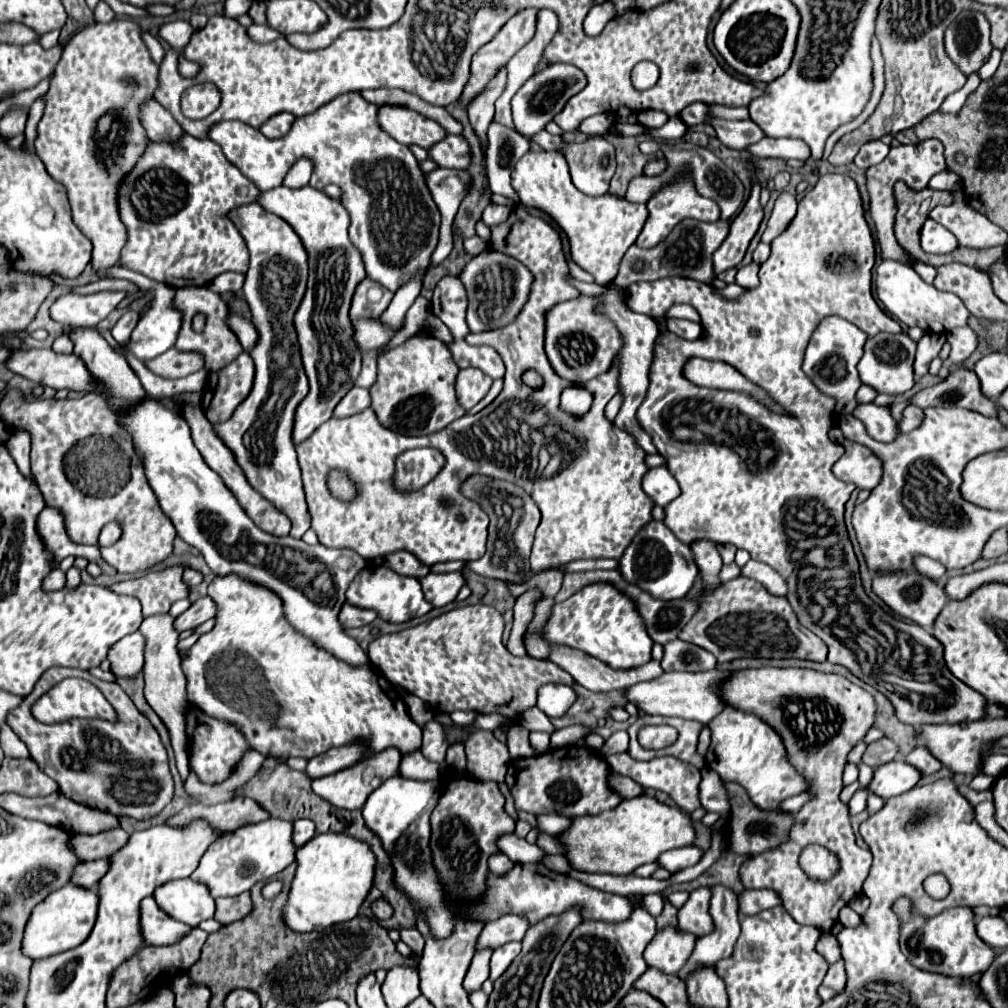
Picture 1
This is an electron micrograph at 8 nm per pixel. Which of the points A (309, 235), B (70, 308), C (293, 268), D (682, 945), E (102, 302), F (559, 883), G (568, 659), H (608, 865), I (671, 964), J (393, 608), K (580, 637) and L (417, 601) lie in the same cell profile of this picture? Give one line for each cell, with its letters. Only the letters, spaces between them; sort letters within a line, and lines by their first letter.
A
B E
C
D I
F
G
H
J L
K

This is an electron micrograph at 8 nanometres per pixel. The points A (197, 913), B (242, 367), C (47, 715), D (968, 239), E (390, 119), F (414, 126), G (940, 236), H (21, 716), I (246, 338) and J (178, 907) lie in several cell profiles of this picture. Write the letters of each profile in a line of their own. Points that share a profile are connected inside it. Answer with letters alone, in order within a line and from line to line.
A J
B
C
D
E F
G
H
I

